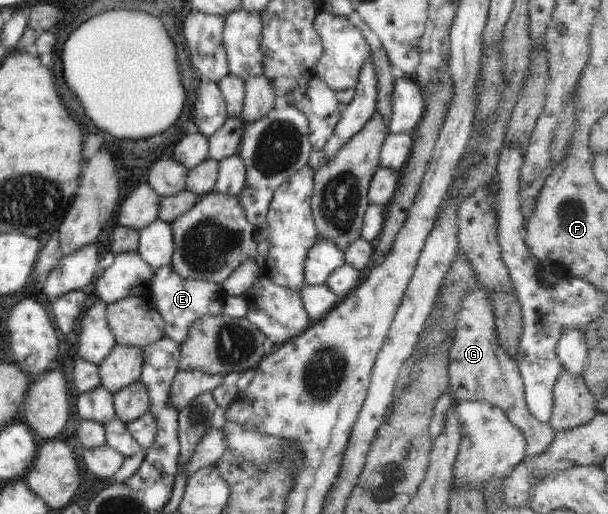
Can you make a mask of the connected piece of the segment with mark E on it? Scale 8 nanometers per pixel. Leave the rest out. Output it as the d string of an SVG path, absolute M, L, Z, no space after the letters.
M159 267L154 271L150 281L148 297L165 321L165 335L181 345L186 340L189 327L196 319L201 316L223 313L222 307L227 293L221 288L221 284L207 282L203 279L184 279L170 267Z

